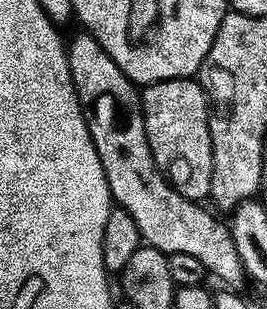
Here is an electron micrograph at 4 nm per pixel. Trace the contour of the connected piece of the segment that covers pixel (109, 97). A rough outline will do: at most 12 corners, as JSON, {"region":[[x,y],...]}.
{"region":[[85,30],[67,61],[143,244],[245,280],[226,223],[160,172],[138,87]]}

